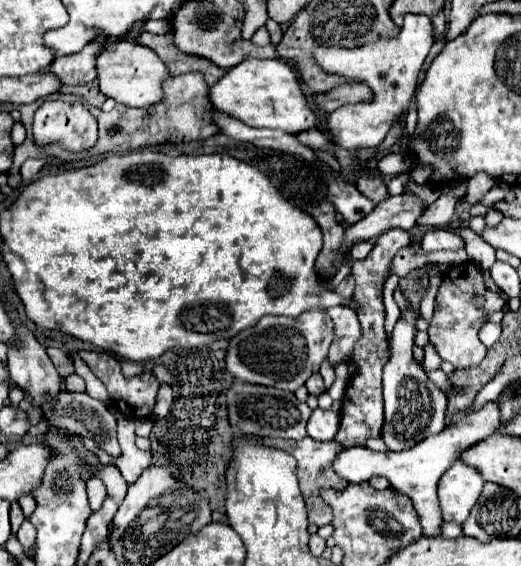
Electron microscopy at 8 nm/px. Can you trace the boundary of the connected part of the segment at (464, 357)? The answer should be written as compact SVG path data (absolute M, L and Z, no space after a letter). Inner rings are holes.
M467 261L463 265L455 265L447 271L447 275L443 277L443 283L439 287L437 293L437 301L435 301L435 315L433 321L429 325L429 341L435 345L439 357L443 361L449 361L453 367L463 369L463 367L471 367L483 361L487 347L479 341L479 329L481 325L487 321L485 319L485 311L499 311L503 309L503 299L497 293L491 293L485 289L483 285L483 275L481 269ZM481 295L485 299L483 307L475 305L475 297Z

